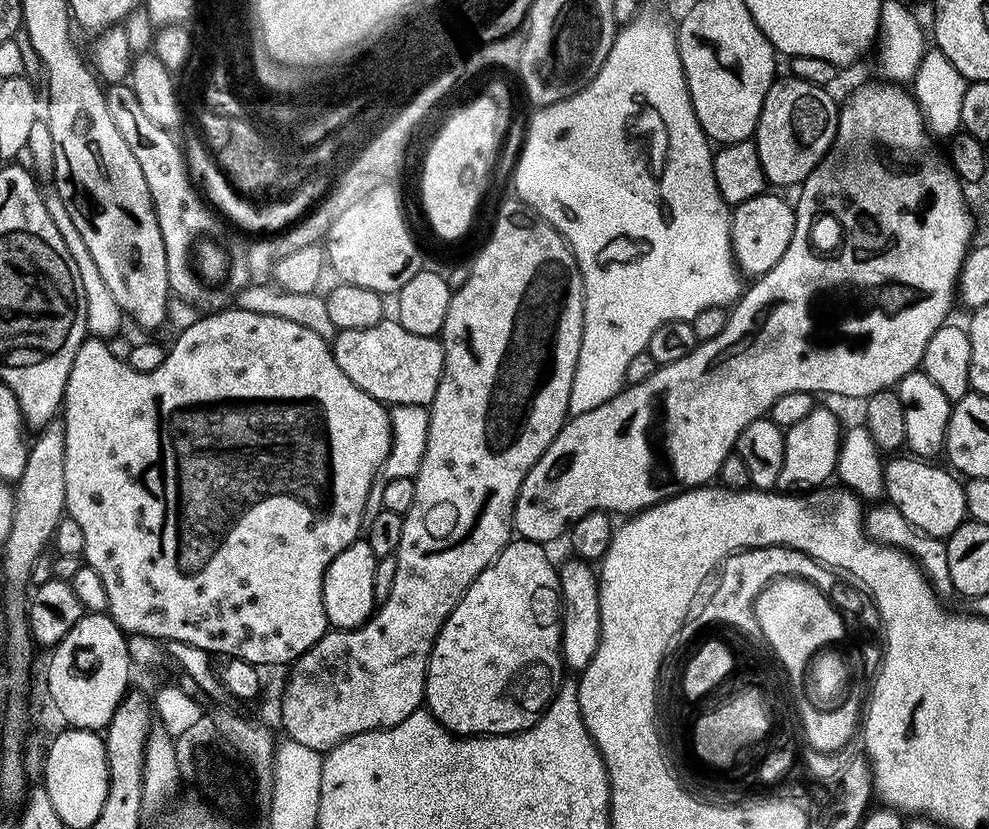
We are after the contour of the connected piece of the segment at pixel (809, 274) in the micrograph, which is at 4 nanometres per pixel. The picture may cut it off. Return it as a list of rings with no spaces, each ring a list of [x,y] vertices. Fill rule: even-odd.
[[[879,82],[880,84],[864,84],[848,101],[843,101],[840,108],[840,117],[838,118],[838,130],[836,131],[836,140],[830,146],[830,150],[822,158],[819,166],[804,179],[803,184],[799,185],[798,192],[800,197],[794,200],[796,209],[796,221],[794,222],[794,238],[790,238],[790,246],[786,246],[786,254],[782,254],[782,258],[778,258],[778,262],[774,262],[774,266],[765,276],[759,277],[755,282],[743,289],[742,295],[736,301],[734,307],[729,311],[726,327],[722,330],[722,334],[718,334],[718,338],[710,338],[709,340],[699,341],[696,349],[692,351],[686,358],[678,358],[678,362],[670,362],[669,364],[661,364],[657,367],[654,374],[650,374],[650,378],[646,378],[646,382],[638,382],[637,384],[628,384],[614,398],[610,398],[610,402],[602,402],[602,406],[594,406],[594,410],[586,410],[586,414],[578,414],[572,416],[565,423],[564,428],[556,435],[554,442],[550,442],[550,446],[542,454],[542,458],[538,458],[538,462],[530,470],[530,474],[526,474],[526,478],[520,487],[520,493],[516,499],[516,505],[512,511],[512,526],[515,535],[522,540],[532,540],[535,544],[547,545],[548,540],[556,540],[565,535],[574,522],[578,522],[578,518],[582,518],[591,512],[606,512],[609,514],[617,514],[616,512],[628,512],[624,514],[635,514],[643,512],[645,508],[653,508],[655,504],[661,504],[662,501],[668,500],[673,496],[673,490],[687,490],[690,488],[702,488],[711,485],[713,481],[720,475],[720,467],[725,462],[728,455],[734,452],[736,443],[738,442],[738,434],[742,434],[742,430],[746,430],[746,426],[750,426],[750,422],[767,417],[774,402],[778,402],[778,398],[782,398],[782,394],[794,394],[795,392],[810,392],[819,394],[819,392],[833,392],[836,396],[860,396],[859,398],[867,398],[874,395],[875,392],[889,391],[893,386],[899,385],[902,378],[906,378],[906,374],[917,371],[921,367],[924,359],[924,351],[926,350],[926,342],[930,342],[930,338],[934,338],[934,334],[949,319],[948,311],[952,308],[952,302],[957,299],[957,280],[959,272],[962,270],[963,260],[967,258],[970,251],[972,240],[972,216],[968,213],[968,204],[964,201],[965,185],[950,167],[949,161],[942,158],[942,152],[932,145],[933,137],[930,135],[925,125],[925,120],[917,104],[914,96],[909,92],[903,92],[901,85],[896,82]]]

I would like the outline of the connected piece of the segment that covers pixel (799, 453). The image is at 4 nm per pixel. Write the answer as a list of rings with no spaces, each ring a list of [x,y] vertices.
[[[813,407],[802,422],[786,429],[784,441],[786,454],[782,454],[782,471],[778,474],[776,488],[789,494],[800,494],[805,490],[816,490],[829,483],[836,476],[836,463],[840,453],[842,427],[828,408]]]

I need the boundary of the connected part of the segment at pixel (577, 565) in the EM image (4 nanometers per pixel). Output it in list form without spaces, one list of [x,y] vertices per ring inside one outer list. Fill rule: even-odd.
[[[571,557],[557,569],[560,590],[560,655],[563,665],[581,672],[593,660],[600,645],[601,610],[599,577],[585,560]]]

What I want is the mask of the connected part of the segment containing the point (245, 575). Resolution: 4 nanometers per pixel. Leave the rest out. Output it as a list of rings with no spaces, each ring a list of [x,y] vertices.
[[[232,306],[225,312],[213,311],[211,314],[201,315],[188,329],[178,332],[177,340],[173,342],[172,348],[167,349],[162,366],[158,370],[150,370],[150,374],[142,374],[129,366],[127,360],[119,360],[110,354],[107,343],[103,339],[88,338],[84,345],[78,350],[78,354],[72,363],[70,378],[66,382],[64,391],[64,403],[62,405],[62,421],[65,426],[65,509],[67,515],[78,526],[82,526],[82,538],[84,539],[83,563],[91,567],[98,578],[101,579],[102,586],[105,588],[105,596],[108,599],[107,615],[112,617],[112,621],[122,629],[125,634],[133,636],[148,636],[155,642],[174,642],[188,643],[190,646],[198,647],[211,654],[220,656],[233,656],[236,660],[245,660],[248,664],[255,666],[267,666],[276,664],[288,666],[296,661],[306,650],[310,650],[315,644],[324,637],[324,633],[329,631],[330,625],[326,618],[326,610],[322,602],[322,582],[328,569],[328,563],[346,546],[353,544],[361,535],[362,525],[365,523],[364,507],[368,504],[368,495],[373,495],[374,481],[377,479],[377,472],[380,471],[381,464],[387,458],[389,448],[392,445],[392,421],[389,409],[381,401],[375,400],[370,394],[363,392],[361,388],[356,388],[346,374],[338,366],[338,362],[332,356],[332,349],[329,341],[324,340],[313,330],[306,326],[300,326],[297,322],[287,321],[286,318],[274,317],[270,314],[252,313],[239,306]]]

